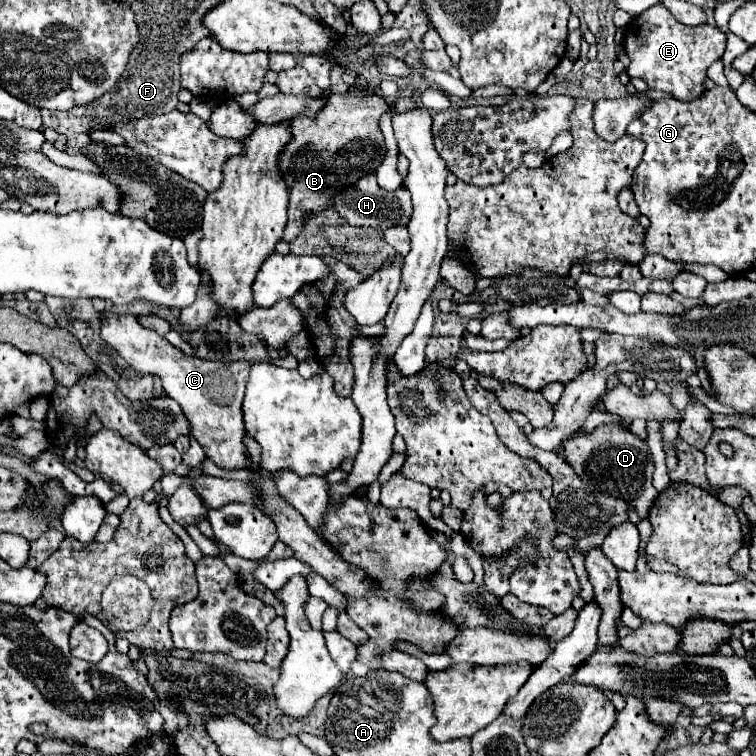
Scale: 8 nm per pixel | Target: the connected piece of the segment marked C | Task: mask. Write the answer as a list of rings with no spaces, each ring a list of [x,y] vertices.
[[[104,312],[100,320],[100,338],[136,372],[158,374],[162,378],[164,392],[180,404],[190,424],[190,436],[204,448],[206,458],[224,470],[248,468],[250,458],[244,446],[246,428],[242,418],[242,398],[250,374],[248,362],[212,362],[186,356],[166,338],[144,328],[138,316],[132,314]]]

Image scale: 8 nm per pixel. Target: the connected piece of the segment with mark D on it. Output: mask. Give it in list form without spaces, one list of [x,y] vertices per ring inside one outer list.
[[[602,424],[594,432],[576,434],[574,438],[562,442],[562,450],[568,466],[572,466],[582,480],[592,482],[592,490],[596,490],[596,494],[622,498],[626,502],[626,510],[633,506],[642,520],[648,518],[652,502],[658,496],[658,490],[652,486],[652,454],[648,444],[634,436],[624,424]]]

